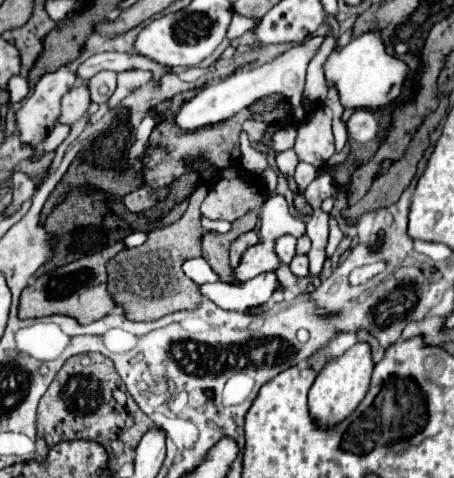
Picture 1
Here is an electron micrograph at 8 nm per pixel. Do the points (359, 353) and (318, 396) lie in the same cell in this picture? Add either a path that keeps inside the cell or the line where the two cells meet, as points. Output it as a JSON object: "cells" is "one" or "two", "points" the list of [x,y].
{"cells":"one","points":[[338,375]]}

